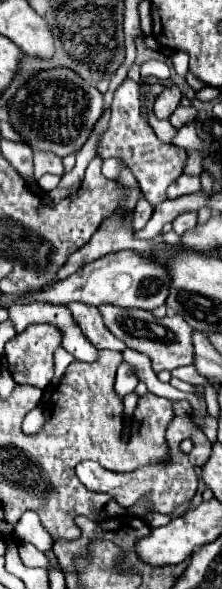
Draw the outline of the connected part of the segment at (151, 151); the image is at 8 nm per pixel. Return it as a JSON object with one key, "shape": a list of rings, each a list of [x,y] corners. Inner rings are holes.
{"shape":[[[126,78],[118,90],[114,92],[112,100],[112,118],[110,126],[104,132],[100,144],[98,144],[98,156],[100,158],[120,158],[124,164],[132,170],[136,176],[142,194],[152,204],[158,204],[166,200],[166,188],[172,180],[176,180],[182,174],[182,166],[186,166],[186,152],[178,146],[164,144],[156,138],[154,130],[142,120],[140,116],[140,100],[138,100],[138,84],[130,78]]]}

